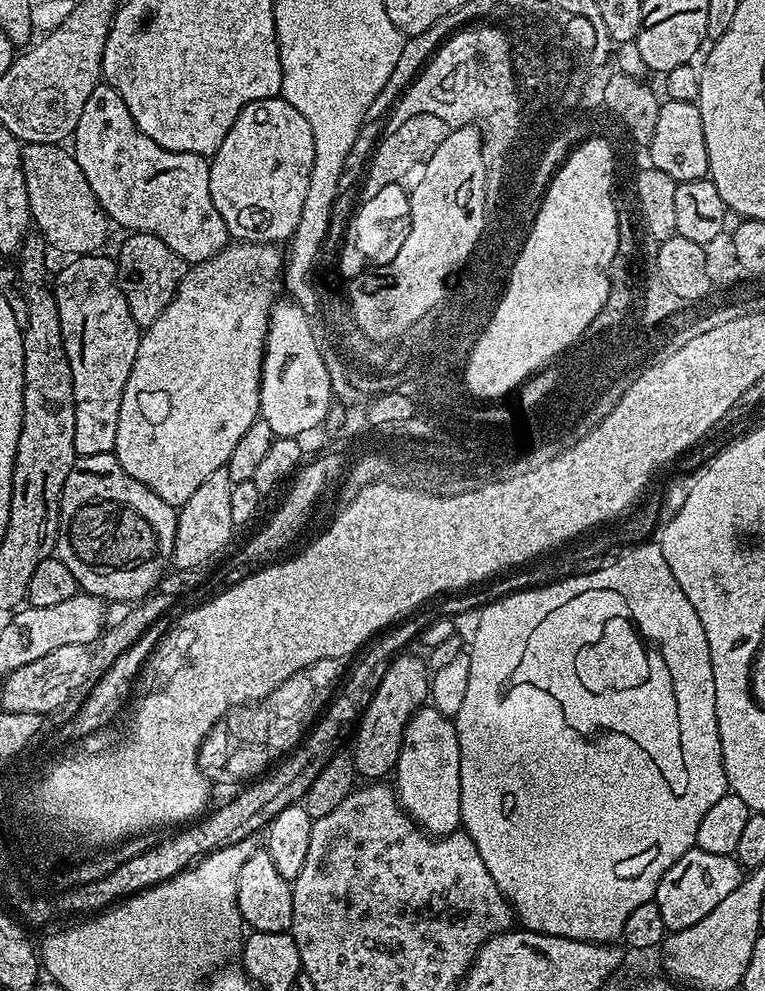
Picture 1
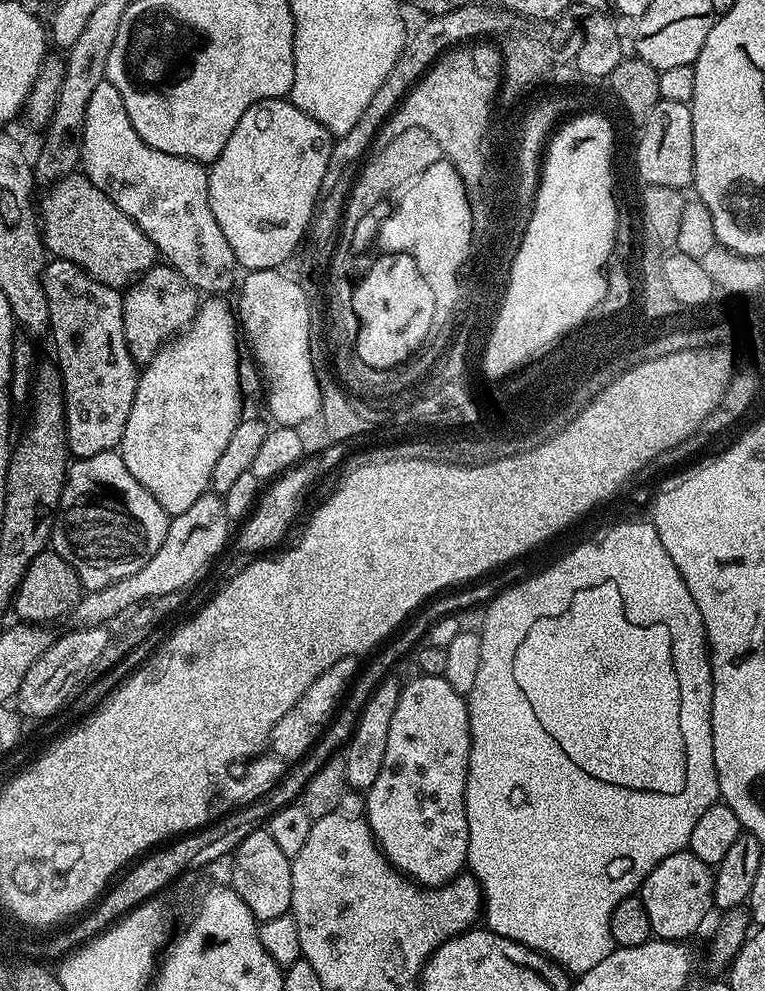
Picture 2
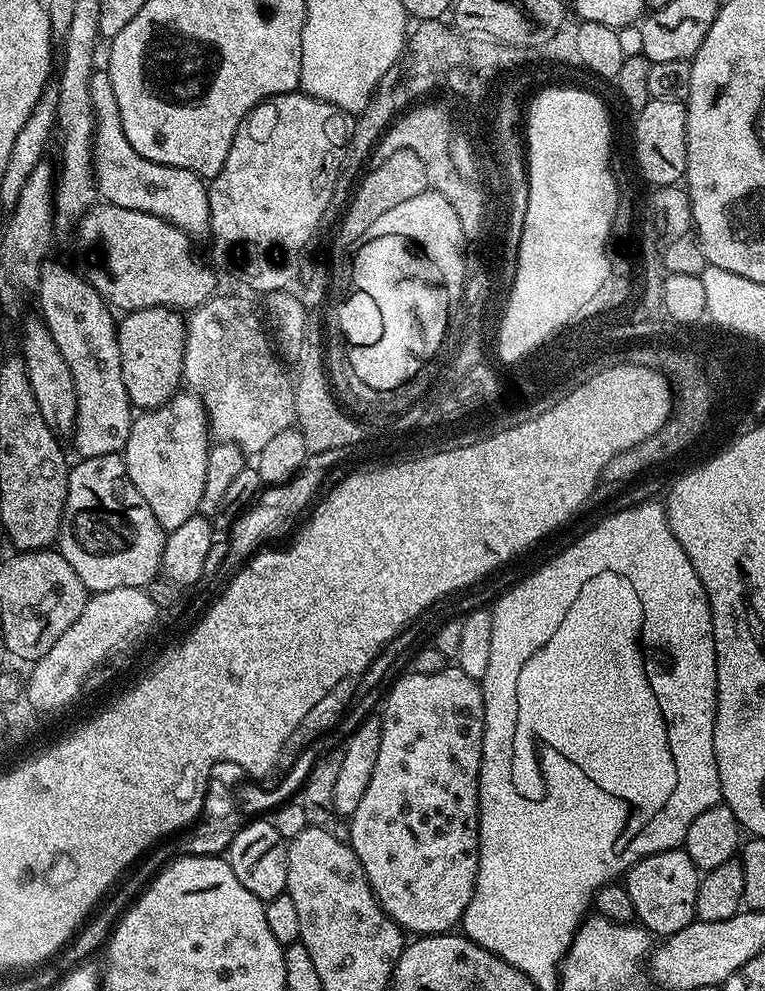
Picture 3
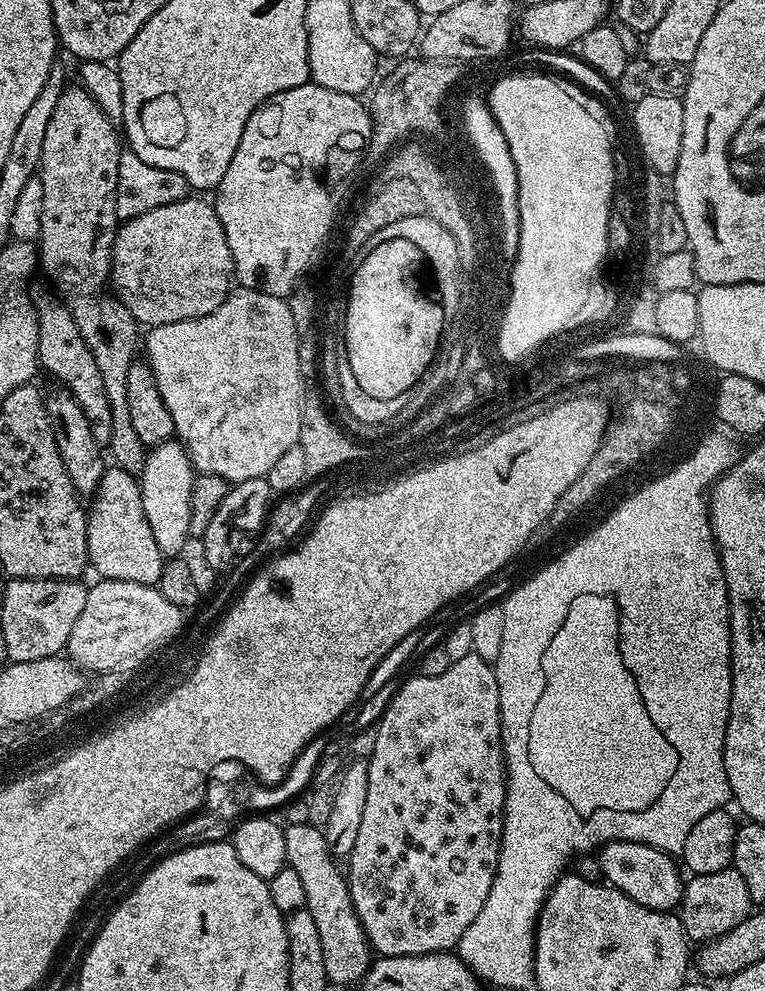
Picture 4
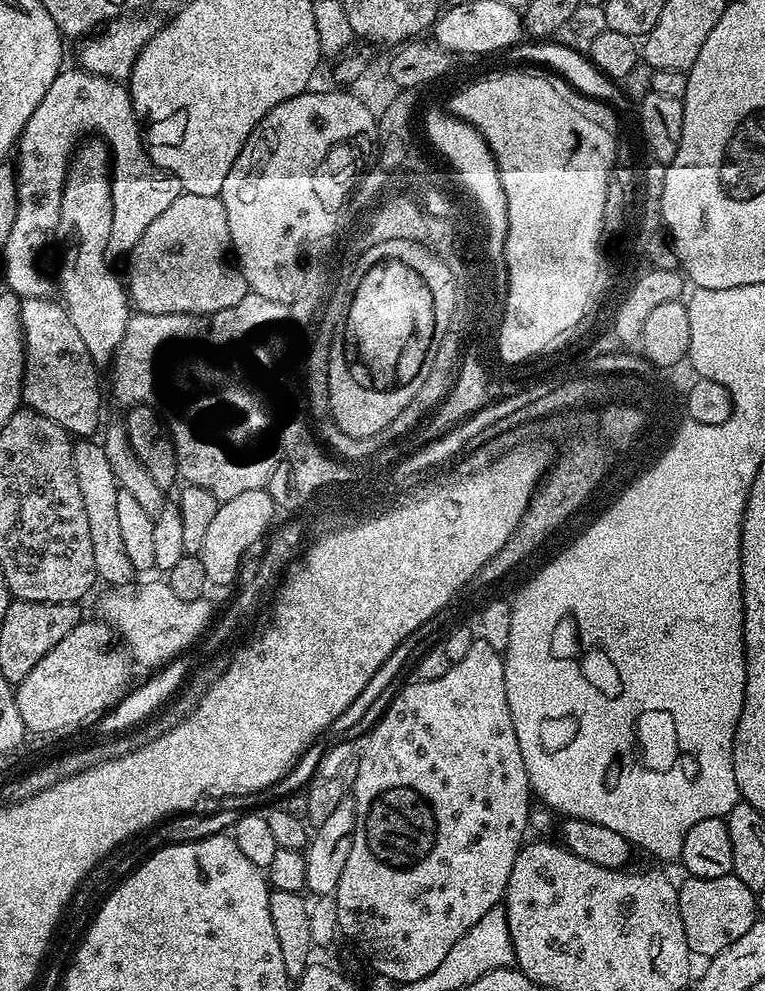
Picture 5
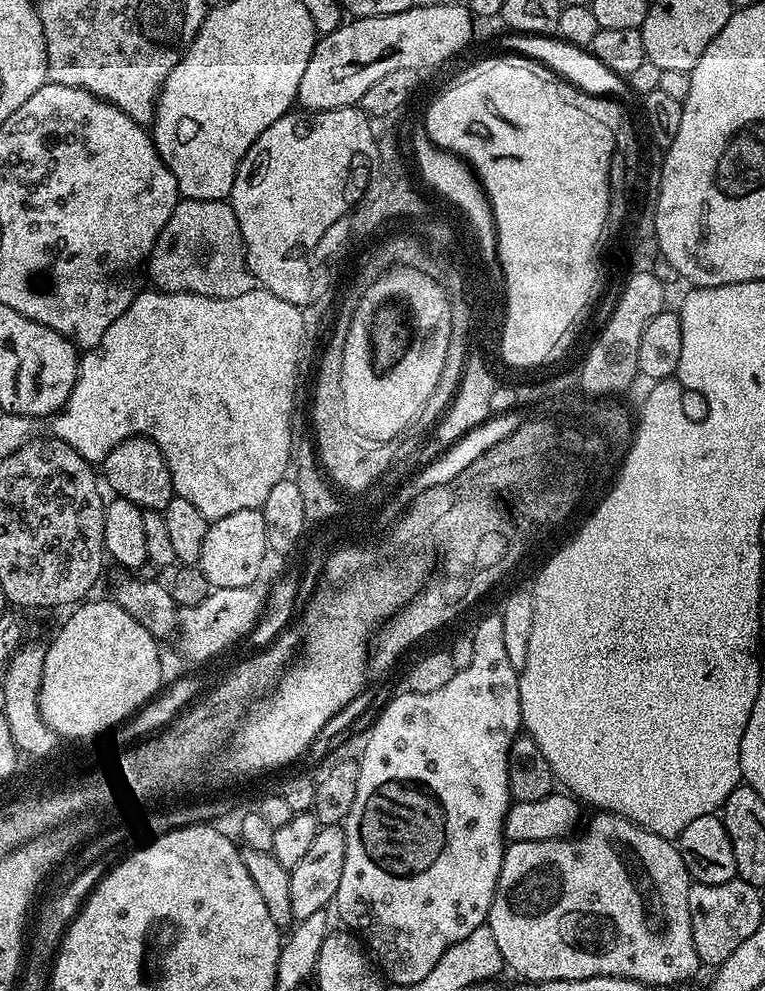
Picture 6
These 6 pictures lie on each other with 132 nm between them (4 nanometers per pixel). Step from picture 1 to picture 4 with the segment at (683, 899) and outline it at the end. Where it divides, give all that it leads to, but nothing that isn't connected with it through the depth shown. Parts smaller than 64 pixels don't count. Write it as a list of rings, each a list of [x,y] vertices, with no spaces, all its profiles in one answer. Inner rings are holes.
[[[611,840],[599,849],[598,859],[602,866],[604,880],[611,887],[622,890],[622,894],[626,894],[626,898],[634,898],[634,902],[638,902],[638,906],[646,906],[650,910],[658,910],[659,912],[671,912],[679,909],[686,880],[683,875],[680,877],[680,872],[682,873],[681,865],[677,861],[676,865],[672,861],[675,859],[669,853],[658,850],[657,848],[651,848],[645,844],[639,844],[638,842]]]

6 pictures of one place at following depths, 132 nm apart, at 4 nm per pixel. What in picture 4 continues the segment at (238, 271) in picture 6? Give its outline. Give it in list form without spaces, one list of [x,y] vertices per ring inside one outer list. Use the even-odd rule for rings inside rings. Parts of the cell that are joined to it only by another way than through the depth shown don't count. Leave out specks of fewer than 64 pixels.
[[[192,199],[170,202],[166,206],[158,206],[158,210],[146,210],[146,214],[125,220],[116,229],[110,284],[137,325],[148,324],[157,328],[170,322],[202,318],[218,310],[218,306],[222,306],[233,291],[234,269],[226,230],[222,230],[222,222],[209,201],[207,204],[204,200]]]

